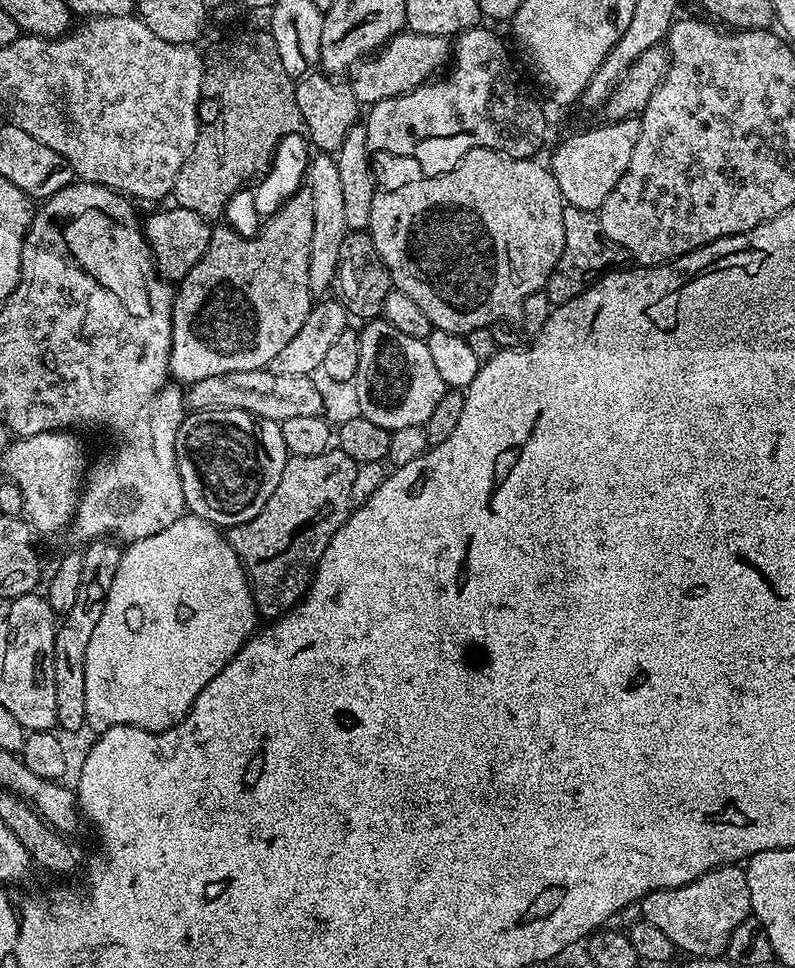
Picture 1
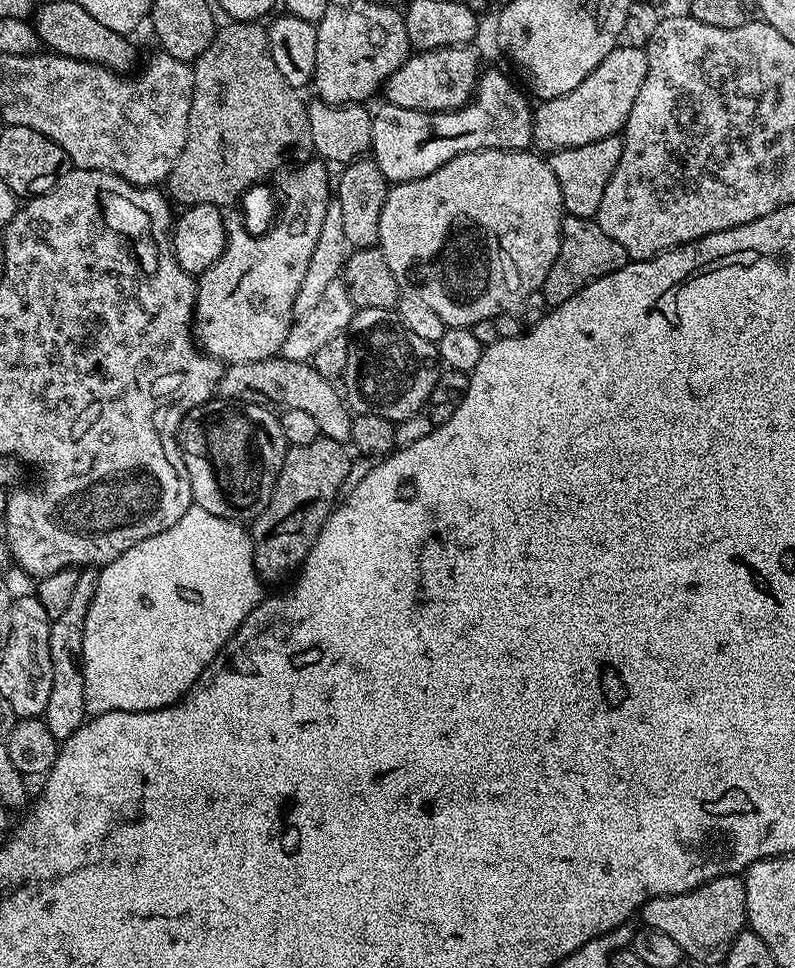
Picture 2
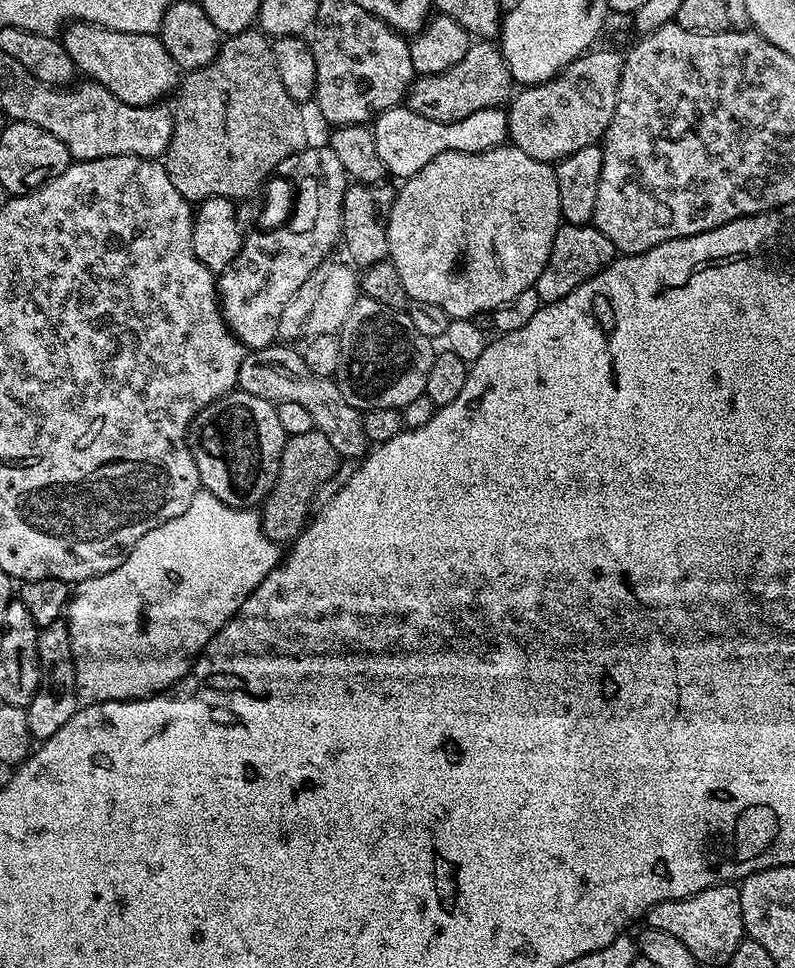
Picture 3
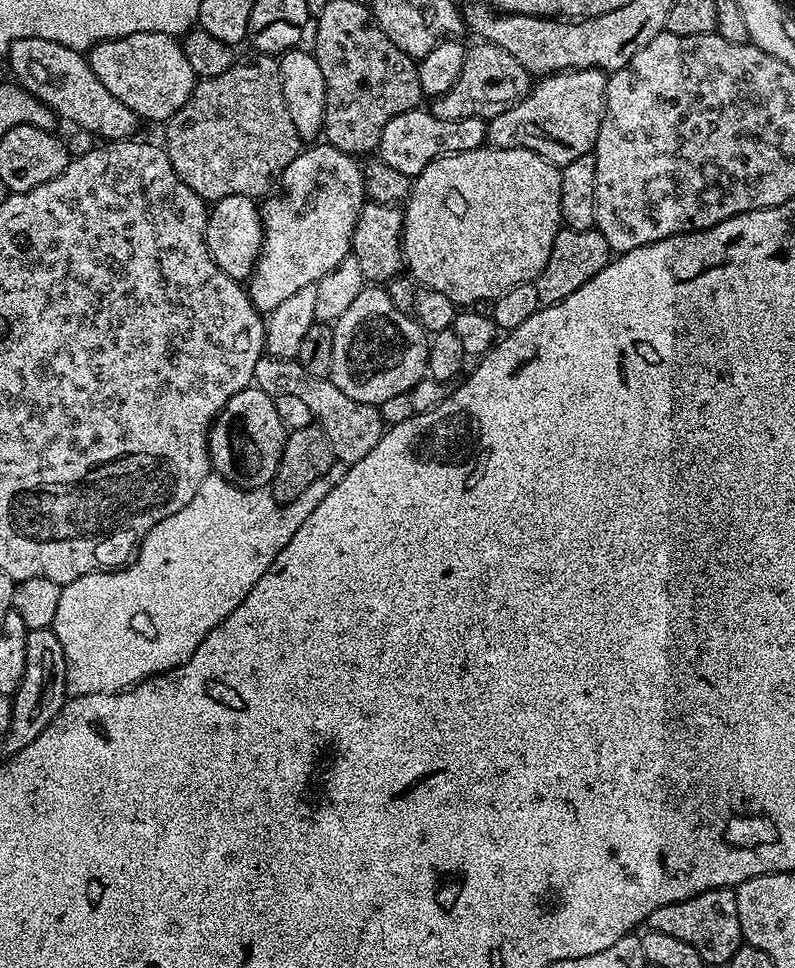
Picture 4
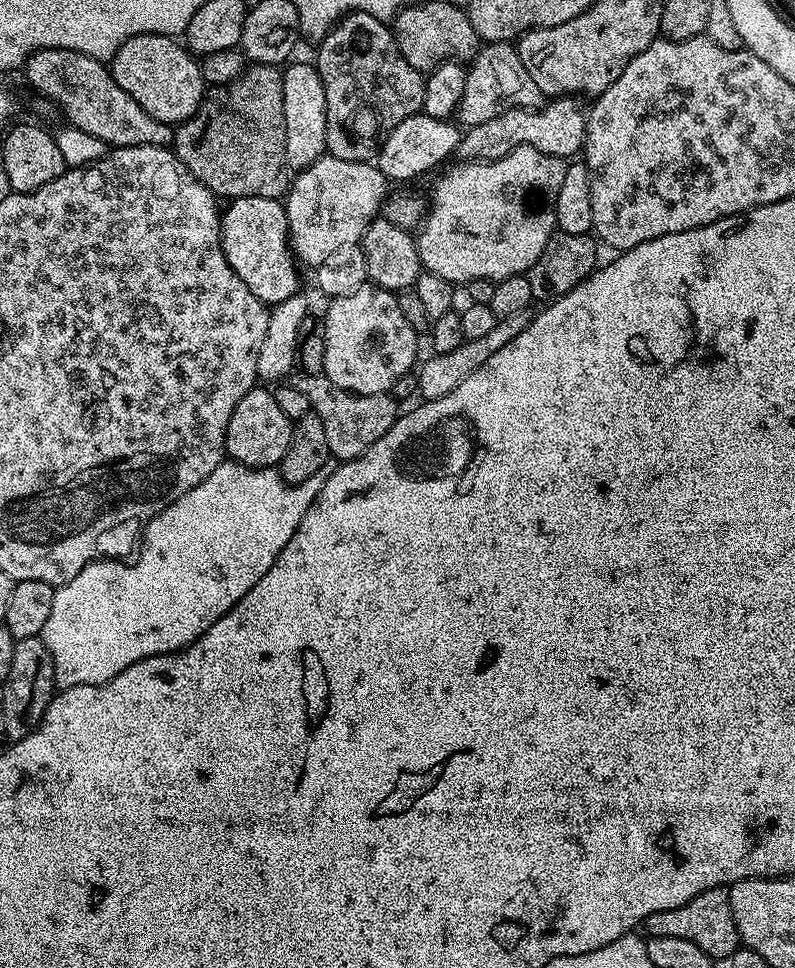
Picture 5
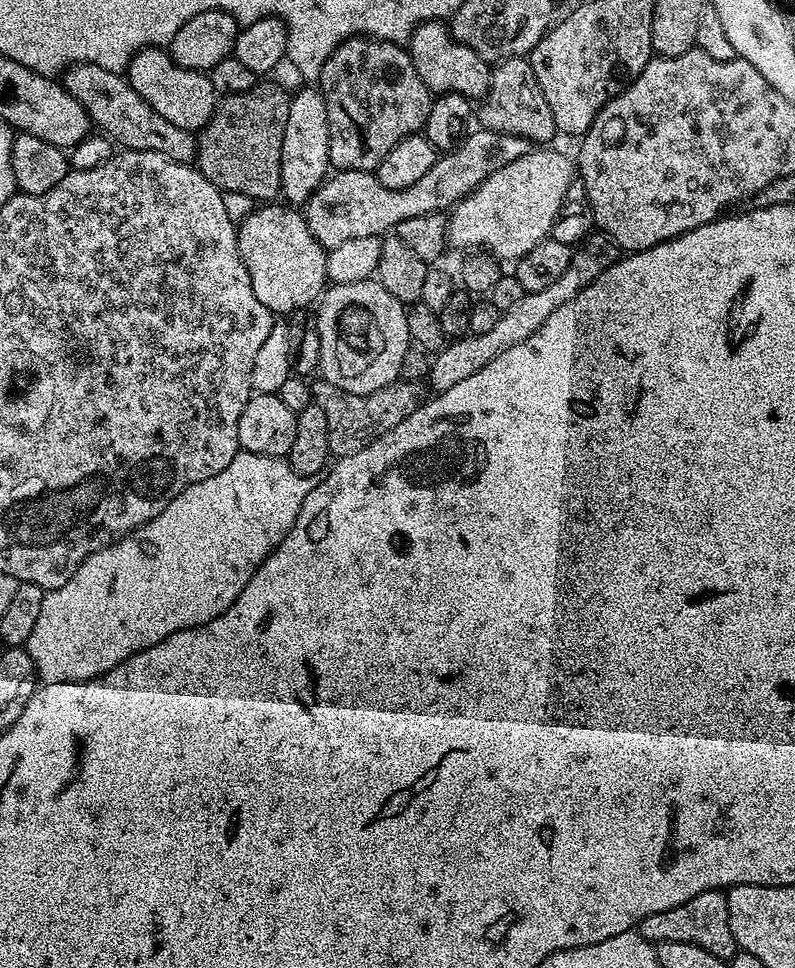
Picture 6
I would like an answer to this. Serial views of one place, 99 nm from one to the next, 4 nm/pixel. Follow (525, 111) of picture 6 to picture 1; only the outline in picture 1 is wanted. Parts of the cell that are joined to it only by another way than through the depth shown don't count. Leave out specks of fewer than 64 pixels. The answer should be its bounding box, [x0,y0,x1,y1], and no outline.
[350,31,453,106]

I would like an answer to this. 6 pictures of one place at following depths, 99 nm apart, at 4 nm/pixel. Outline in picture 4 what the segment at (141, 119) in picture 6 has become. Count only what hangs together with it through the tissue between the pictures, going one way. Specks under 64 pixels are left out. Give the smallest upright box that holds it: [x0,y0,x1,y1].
[6,38,142,142]

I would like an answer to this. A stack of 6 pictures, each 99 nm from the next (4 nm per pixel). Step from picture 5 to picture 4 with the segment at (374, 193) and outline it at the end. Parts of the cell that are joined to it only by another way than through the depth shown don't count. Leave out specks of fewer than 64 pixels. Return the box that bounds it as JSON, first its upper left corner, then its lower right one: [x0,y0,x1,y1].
[246,142,366,314]

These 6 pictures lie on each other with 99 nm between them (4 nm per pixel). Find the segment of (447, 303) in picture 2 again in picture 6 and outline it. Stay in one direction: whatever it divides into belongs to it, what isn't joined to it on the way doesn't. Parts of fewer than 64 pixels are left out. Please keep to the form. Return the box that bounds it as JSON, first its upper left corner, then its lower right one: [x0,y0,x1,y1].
[447,150,574,262]

